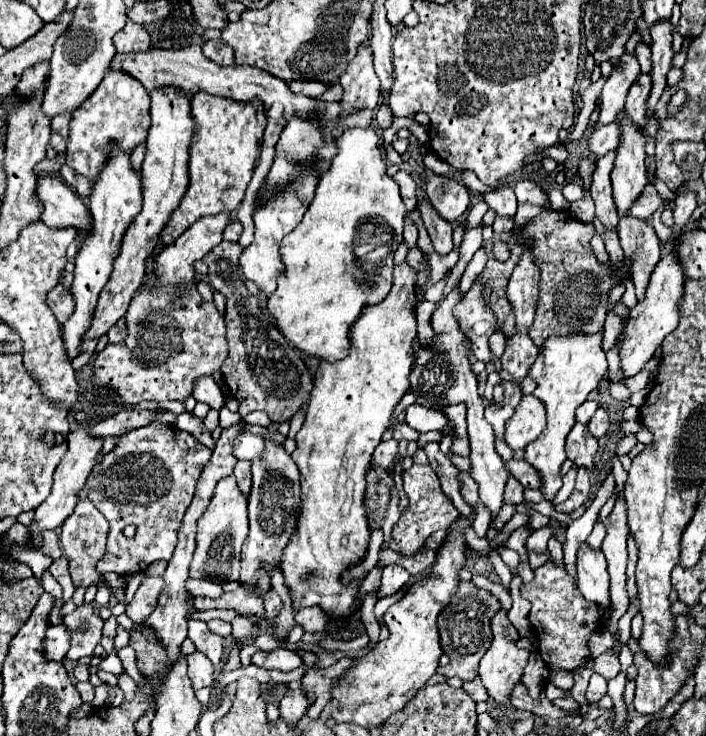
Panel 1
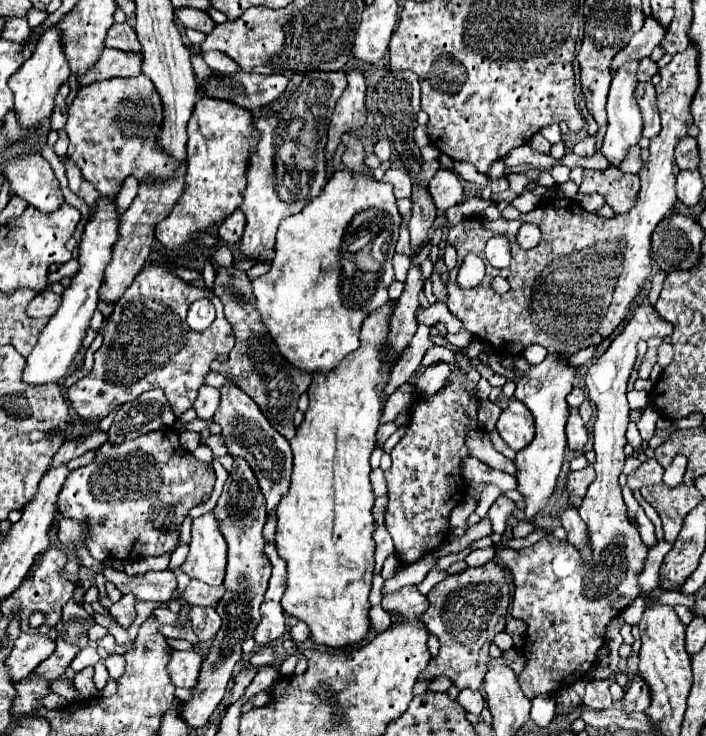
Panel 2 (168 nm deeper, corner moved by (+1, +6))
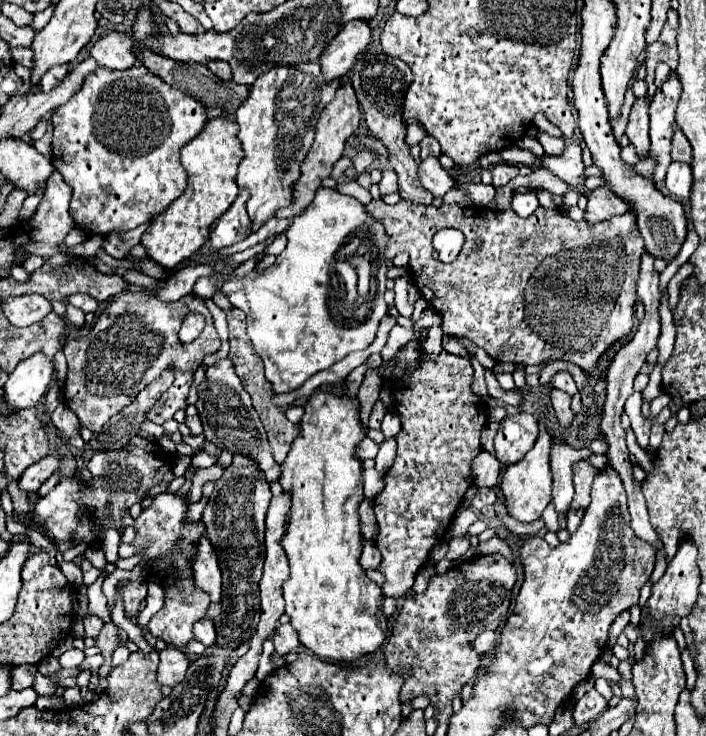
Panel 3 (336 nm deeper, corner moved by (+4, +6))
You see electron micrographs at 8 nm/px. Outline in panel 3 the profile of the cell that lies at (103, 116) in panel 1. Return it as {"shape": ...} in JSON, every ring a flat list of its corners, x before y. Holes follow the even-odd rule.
{"shape":[[137,64,129,70,95,70,85,86,61,108,53,112,53,166,73,188,71,214,85,232,107,236,109,232,125,232,161,214,175,198,185,192,187,174,179,162,179,150,195,138,207,122,207,110,191,96,171,88,161,78]]}

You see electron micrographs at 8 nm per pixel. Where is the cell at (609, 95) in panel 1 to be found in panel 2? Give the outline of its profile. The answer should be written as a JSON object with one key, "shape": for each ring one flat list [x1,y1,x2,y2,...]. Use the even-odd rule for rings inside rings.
{"shape":[[646,16,642,30,636,32,634,38,614,56,612,70,616,70,618,66,626,64,628,60,640,60,640,58,650,56,652,50,662,42,664,34,666,34,664,26,660,26,660,22,656,22,656,18]]}

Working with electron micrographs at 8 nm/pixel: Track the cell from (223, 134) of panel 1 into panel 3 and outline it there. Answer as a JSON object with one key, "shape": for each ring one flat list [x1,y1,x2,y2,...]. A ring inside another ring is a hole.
{"shape":[[209,118,203,130,181,148,181,164,187,170,185,192,169,204,165,214,153,218,145,230,141,244,147,248,147,256,159,262,163,268,175,268,181,260,195,254,209,238,211,224,233,204,239,194,235,184,237,162,241,162,241,142,237,140,239,124,231,118]]}

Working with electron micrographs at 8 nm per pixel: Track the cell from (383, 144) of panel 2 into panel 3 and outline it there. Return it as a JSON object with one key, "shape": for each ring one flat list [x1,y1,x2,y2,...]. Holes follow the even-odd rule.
{"shape":[[359,150,359,152,353,156,353,164,355,164,357,176,359,176,359,174,363,174,363,172,367,172,367,170,371,168,373,160,375,160,375,156,373,156,373,152,371,152,371,150]]}

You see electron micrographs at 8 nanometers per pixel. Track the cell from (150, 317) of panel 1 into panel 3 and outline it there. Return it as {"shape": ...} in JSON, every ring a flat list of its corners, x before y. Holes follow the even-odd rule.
{"shape":[[125,292,111,298,105,312,99,314,87,334,71,330,65,344,65,356,69,364,63,400,77,414,79,422,92,432,99,432,101,426,123,406,127,406,139,390,161,376,163,370,175,374,175,382,149,410,149,420,163,424,171,420,177,410,187,408,187,392,193,382,193,372,199,368,203,358,221,348,221,338,213,326,213,316,205,302,193,294,185,294,177,302,161,302,149,292],[189,312,201,312,207,320,201,332,201,342,183,344,177,336,181,320]]}

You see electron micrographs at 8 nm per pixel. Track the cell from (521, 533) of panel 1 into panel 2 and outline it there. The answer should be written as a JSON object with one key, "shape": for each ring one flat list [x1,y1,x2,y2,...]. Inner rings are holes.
{"shape":[[548,354,544,362,540,362,536,366,529,366,522,355,514,356,515,368,513,370,504,368,497,355,488,356,487,360,487,365,493,371,516,382,514,398,524,402,536,420,534,440,524,450,520,450,514,460,518,492,524,496,524,502,526,502,526,510,524,510,526,520,532,520,546,508,546,504,554,492,564,456,566,456,566,432,564,432,564,426,568,420,566,396,572,390,578,374,576,374,576,368,572,368,564,362,564,358,566,358,566,354]]}

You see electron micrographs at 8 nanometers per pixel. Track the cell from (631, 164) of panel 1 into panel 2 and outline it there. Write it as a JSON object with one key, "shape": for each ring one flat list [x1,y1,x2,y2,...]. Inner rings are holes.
{"shape":[[638,60,626,62,624,66,620,66,620,70,616,70,616,74,612,74,610,92,608,92,608,130,606,130,604,144,602,144,602,154,612,162,612,166,620,166,620,162,626,158,628,146,638,144,638,140,642,138,642,118,640,118,640,108,634,98,634,90,638,84,636,80,638,64,640,64]]}

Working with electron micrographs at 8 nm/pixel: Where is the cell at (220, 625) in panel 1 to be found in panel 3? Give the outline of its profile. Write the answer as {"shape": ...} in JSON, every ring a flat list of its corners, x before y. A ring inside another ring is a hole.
{"shape":[[201,618,199,622,195,622,195,626,193,626,193,636,195,636,195,640,199,640,201,644,205,644,205,646,213,646,213,642,215,642,215,628,213,628,213,622,211,622,211,618]]}

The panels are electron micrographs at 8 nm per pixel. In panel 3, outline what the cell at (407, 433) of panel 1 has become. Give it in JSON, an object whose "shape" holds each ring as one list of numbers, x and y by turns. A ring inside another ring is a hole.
{"shape":[[365,438,365,440,359,444,359,448,357,448,357,456,359,456,361,460,365,460,365,458,375,458,375,456,377,456,377,450,379,450,379,446,377,446,371,438]]}

